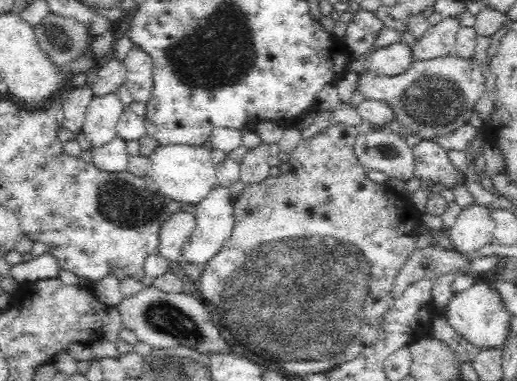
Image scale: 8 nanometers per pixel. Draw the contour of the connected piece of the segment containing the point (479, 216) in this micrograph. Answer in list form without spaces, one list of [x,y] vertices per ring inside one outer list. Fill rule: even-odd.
[[[472,203],[462,209],[455,224],[449,229],[450,240],[456,251],[472,254],[494,241],[496,220],[485,205]]]

